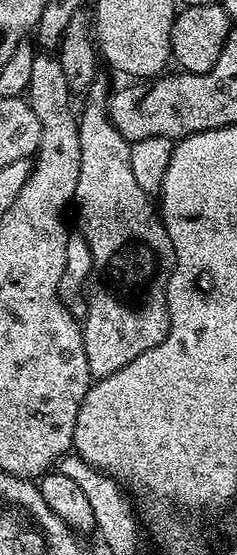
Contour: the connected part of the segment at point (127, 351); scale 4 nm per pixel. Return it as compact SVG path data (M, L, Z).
M97 78L92 85L88 87L84 109L79 109L78 123L80 126L80 145L82 146L82 166L78 170L78 186L74 197L74 212L76 208L76 224L78 227L78 235L86 240L90 246L90 258L92 259L92 273L86 285L86 295L88 298L88 309L82 317L82 327L84 329L84 349L86 350L86 362L90 366L93 377L99 378L109 376L114 370L120 370L122 366L126 366L126 362L132 362L134 358L138 358L138 354L146 354L146 350L150 350L154 346L158 346L158 342L162 342L162 338L166 338L168 333L168 307L166 306L166 298L164 290L168 287L168 277L162 271L156 272L156 267L172 256L172 243L164 229L164 221L158 215L158 208L155 203L150 201L149 193L142 190L142 186L138 186L138 182L134 179L132 167L130 166L130 154L132 149L130 142L126 138L122 138L122 134L118 134L118 130L112 124L112 119L108 116L108 97L110 88L102 82L103 79Z

